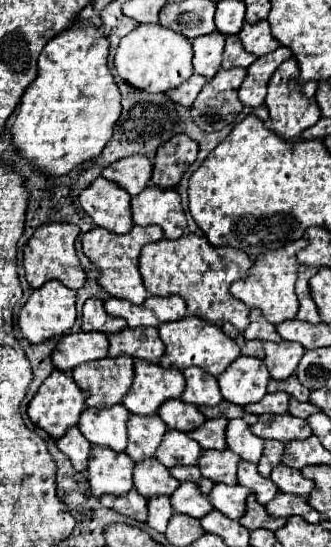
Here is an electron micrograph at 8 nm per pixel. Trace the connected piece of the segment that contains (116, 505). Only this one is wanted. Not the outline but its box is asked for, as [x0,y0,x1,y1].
[100,488,148,522]

